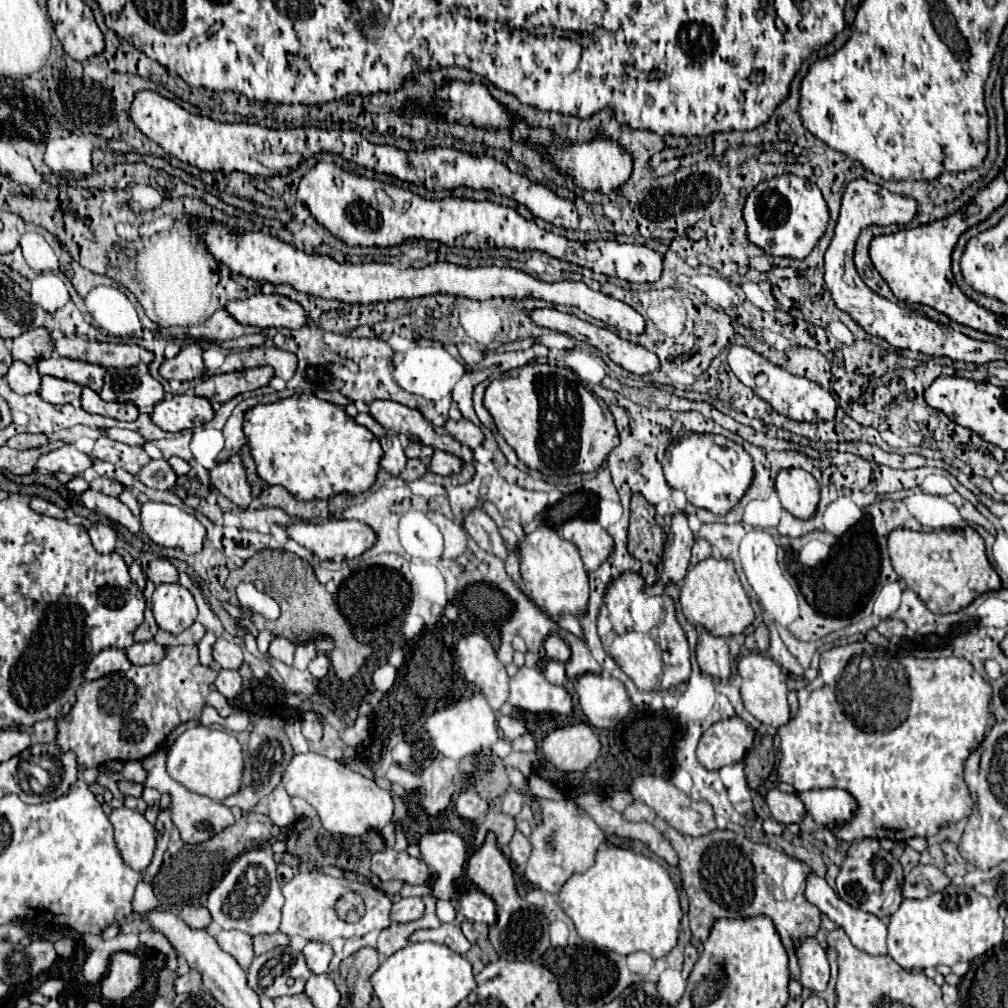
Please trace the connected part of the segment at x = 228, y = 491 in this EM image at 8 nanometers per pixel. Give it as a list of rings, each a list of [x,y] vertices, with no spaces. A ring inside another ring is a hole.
[[[238,455],[230,457],[228,461],[218,463],[210,471],[210,481],[234,505],[238,505],[242,509],[246,509],[250,505],[250,501],[252,501],[250,485],[246,481],[246,471],[244,471],[244,465]]]

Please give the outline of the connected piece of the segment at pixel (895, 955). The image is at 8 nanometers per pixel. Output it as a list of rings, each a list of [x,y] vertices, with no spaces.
[[[948,885],[944,891],[938,891],[922,901],[916,899],[904,899],[896,913],[888,919],[888,955],[904,969],[926,969],[926,967],[938,967],[938,965],[954,965],[958,961],[972,961],[974,957],[980,957],[988,949],[992,949],[996,943],[1002,941],[1004,933],[1004,921],[998,915],[998,907],[986,899],[984,895],[976,893],[970,887],[956,887]]]

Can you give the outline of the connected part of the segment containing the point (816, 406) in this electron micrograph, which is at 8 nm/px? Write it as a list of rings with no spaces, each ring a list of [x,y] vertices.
[[[732,345],[730,351],[728,351],[728,365],[730,365],[732,373],[744,385],[752,387],[760,399],[764,399],[766,403],[772,405],[774,411],[786,413],[786,417],[792,419],[792,421],[832,421],[834,415],[836,415],[838,405],[826,389],[822,389],[820,385],[816,385],[814,381],[808,381],[804,377],[790,375],[788,371],[768,363],[762,355],[754,353],[748,347]]]

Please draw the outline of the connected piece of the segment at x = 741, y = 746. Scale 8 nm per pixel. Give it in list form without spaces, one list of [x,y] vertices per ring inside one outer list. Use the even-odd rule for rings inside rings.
[[[728,717],[714,723],[700,739],[698,761],[706,769],[722,769],[734,765],[746,757],[752,749],[754,731],[740,717]]]

